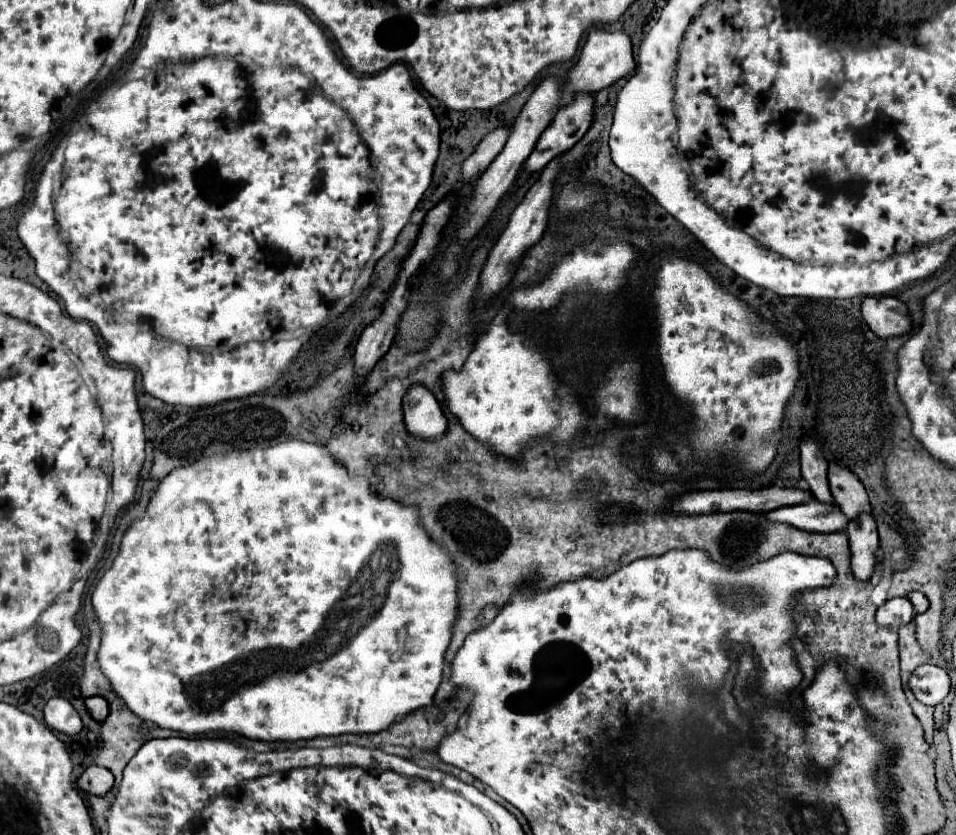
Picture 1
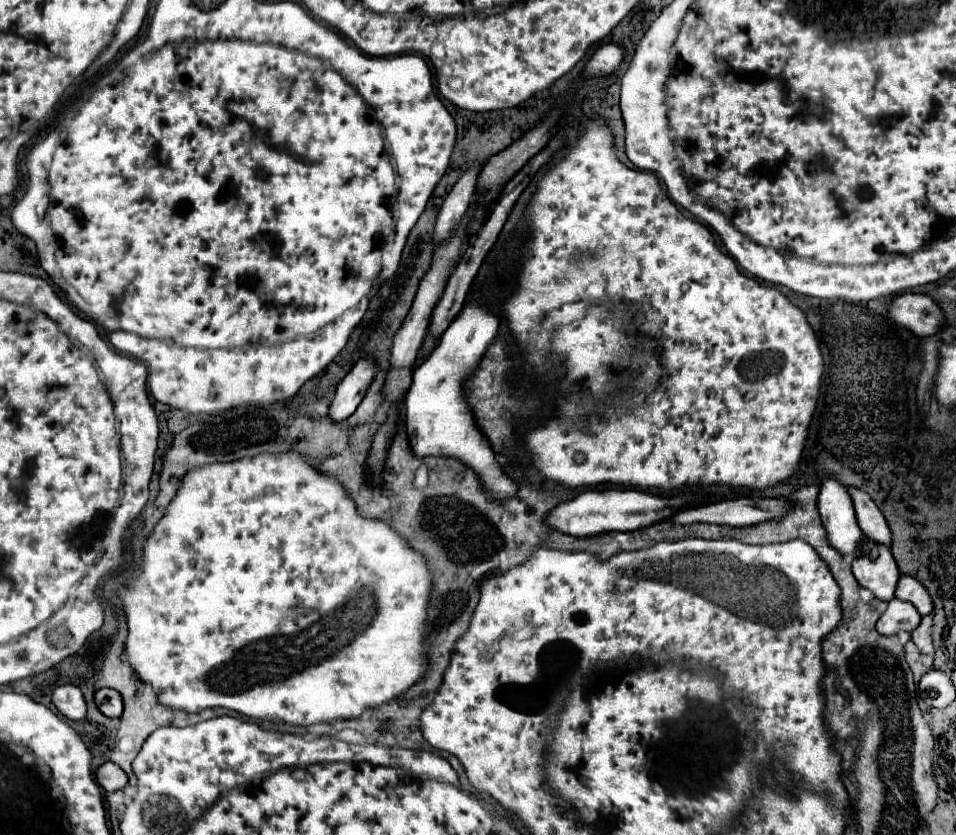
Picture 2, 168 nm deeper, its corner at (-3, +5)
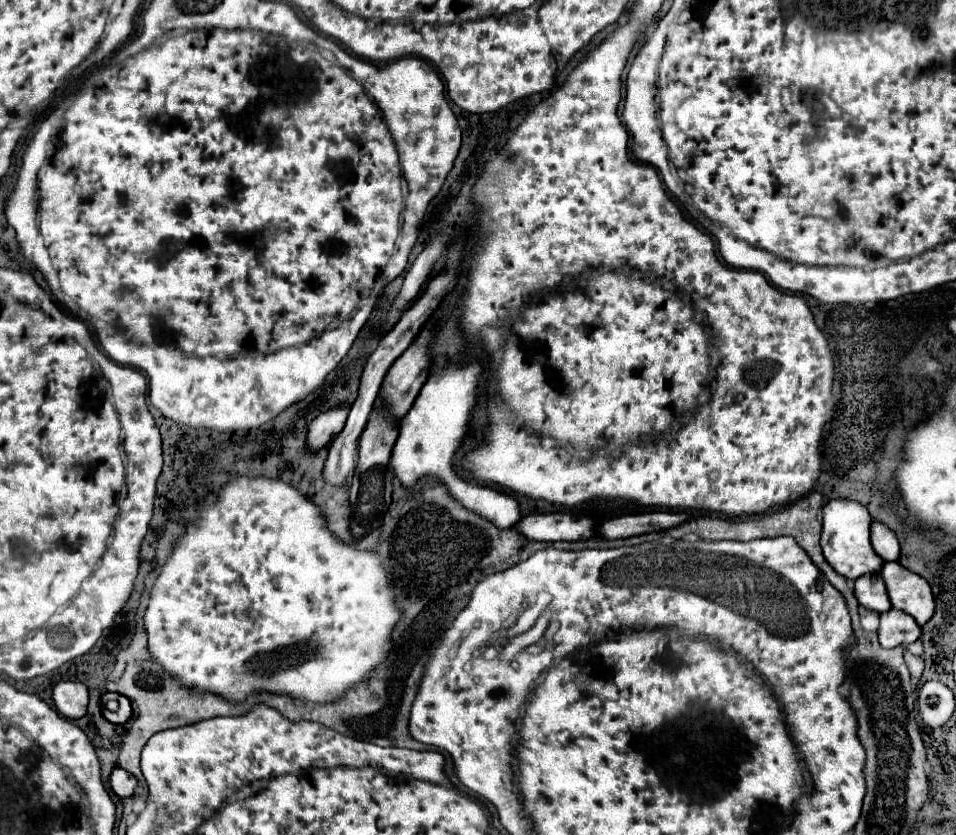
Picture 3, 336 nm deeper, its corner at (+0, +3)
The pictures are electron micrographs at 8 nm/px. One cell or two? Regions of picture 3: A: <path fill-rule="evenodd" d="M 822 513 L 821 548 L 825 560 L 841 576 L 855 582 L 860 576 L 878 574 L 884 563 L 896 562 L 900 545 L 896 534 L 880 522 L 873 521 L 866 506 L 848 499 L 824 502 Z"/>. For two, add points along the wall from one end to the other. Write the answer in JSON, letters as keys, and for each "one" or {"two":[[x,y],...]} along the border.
{"A":{"two":[[873,521],[870,524],[870,543],[875,553],[884,562]]}}

